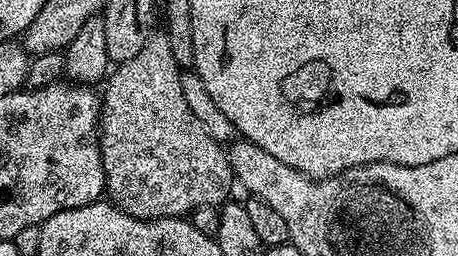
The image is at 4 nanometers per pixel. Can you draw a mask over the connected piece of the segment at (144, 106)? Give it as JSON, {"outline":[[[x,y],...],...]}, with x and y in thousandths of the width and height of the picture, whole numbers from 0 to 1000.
{"outline":[[[336,121],[295,230],[262,242],[236,289],[229,363],[225,348],[216,563],[234,770],[277,840],[295,840],[314,863],[358,848],[410,852],[434,809],[480,809],[502,781],[507,754],[500,750],[513,738],[500,602],[485,555],[461,543],[443,480],[426,465],[400,371],[397,281],[382,246],[382,215],[373,215],[369,148],[358,125]]]}

